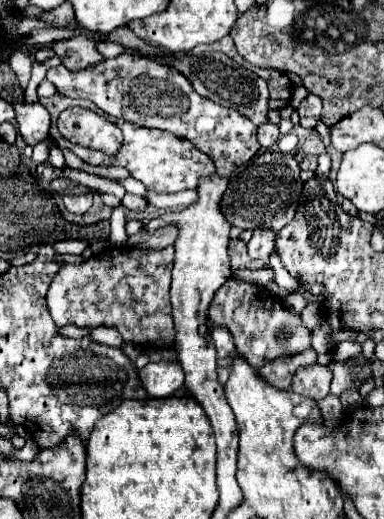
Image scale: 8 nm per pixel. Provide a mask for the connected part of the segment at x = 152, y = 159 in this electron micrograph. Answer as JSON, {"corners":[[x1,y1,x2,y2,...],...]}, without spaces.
{"corners":[[56,94,56,96,50,96,50,98,38,98,38,102,52,116,50,140,58,148,66,148,66,150,74,152,80,160,84,160,84,162,88,162,92,166,122,166,122,168,126,168,130,172,132,178,140,180,150,190,174,194,174,192,180,192,180,190,196,188,198,186,198,178,202,174,214,174,214,170,216,170,214,168,214,162,204,152,200,152,192,142,188,142,186,138,178,138,178,136,174,136,170,132,162,132,162,130,156,130,156,128,142,128,142,126,132,124,132,122,122,122,120,124,120,130,124,134,124,140,122,140,122,146,118,148,118,154,114,154,114,156,104,154,100,150,82,148,78,144,68,144,68,140,62,138,60,132,58,132,58,128,56,128,58,114,62,110,66,110,68,106,80,106,80,108,88,108,88,110,96,110,96,106,90,100,72,100,72,98,66,98,62,94]]}

